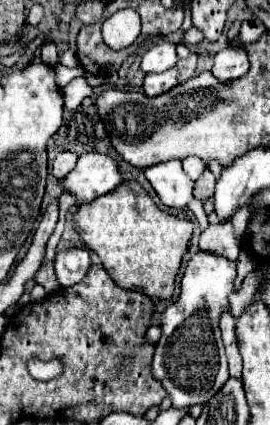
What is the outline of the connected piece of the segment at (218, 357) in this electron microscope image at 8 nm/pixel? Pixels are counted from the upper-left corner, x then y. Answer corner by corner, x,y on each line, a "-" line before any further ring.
197,252
183,274
179,298
163,314
163,334
155,348
153,376
163,384
175,408
205,404
229,380
219,318
233,292
235,262
209,252

